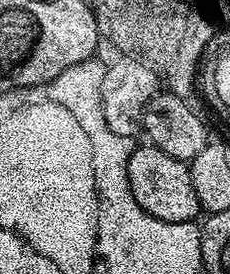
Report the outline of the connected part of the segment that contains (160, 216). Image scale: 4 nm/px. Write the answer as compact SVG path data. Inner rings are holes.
M149 144L135 145L128 160L128 184L132 188L132 196L136 196L136 204L140 204L144 212L156 216L156 220L194 222L200 214L189 165L168 156L168 152L160 152L160 148Z

